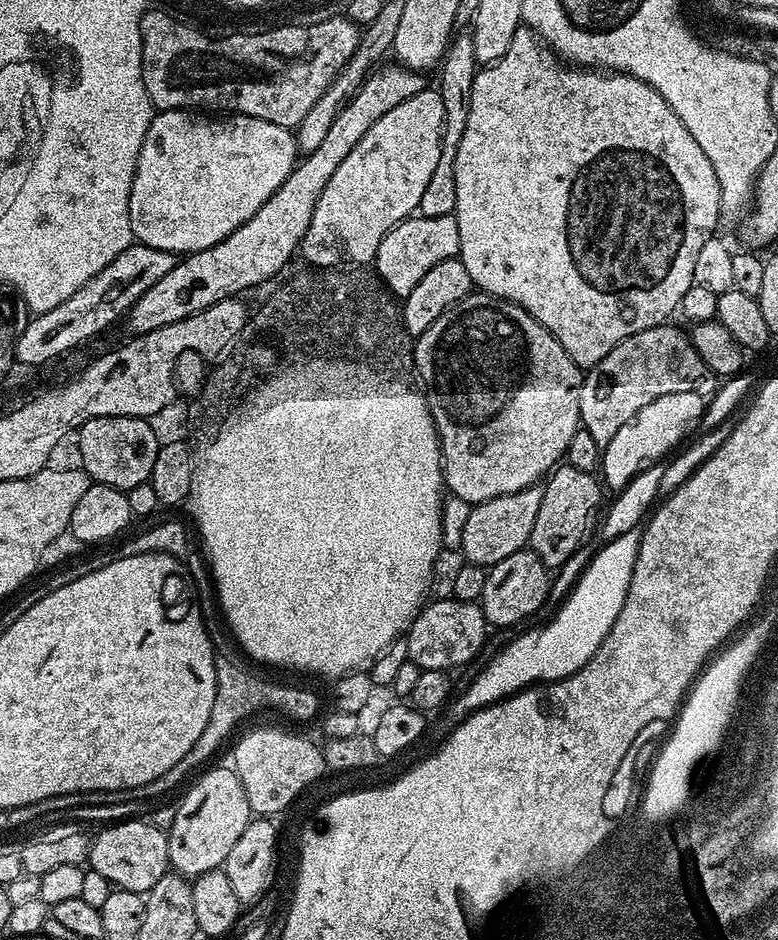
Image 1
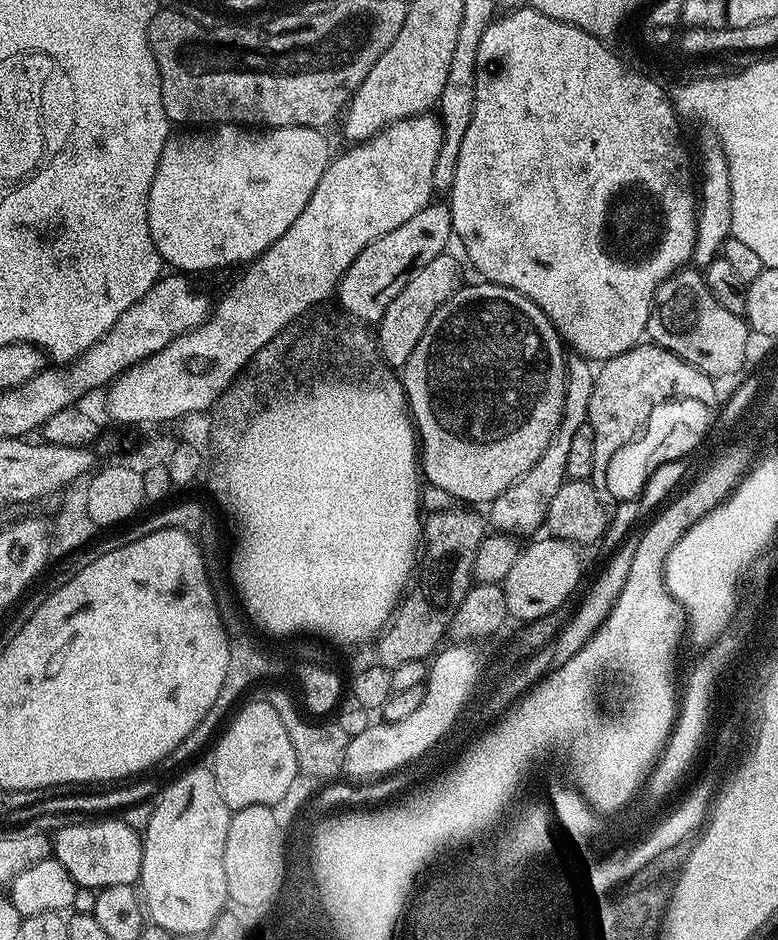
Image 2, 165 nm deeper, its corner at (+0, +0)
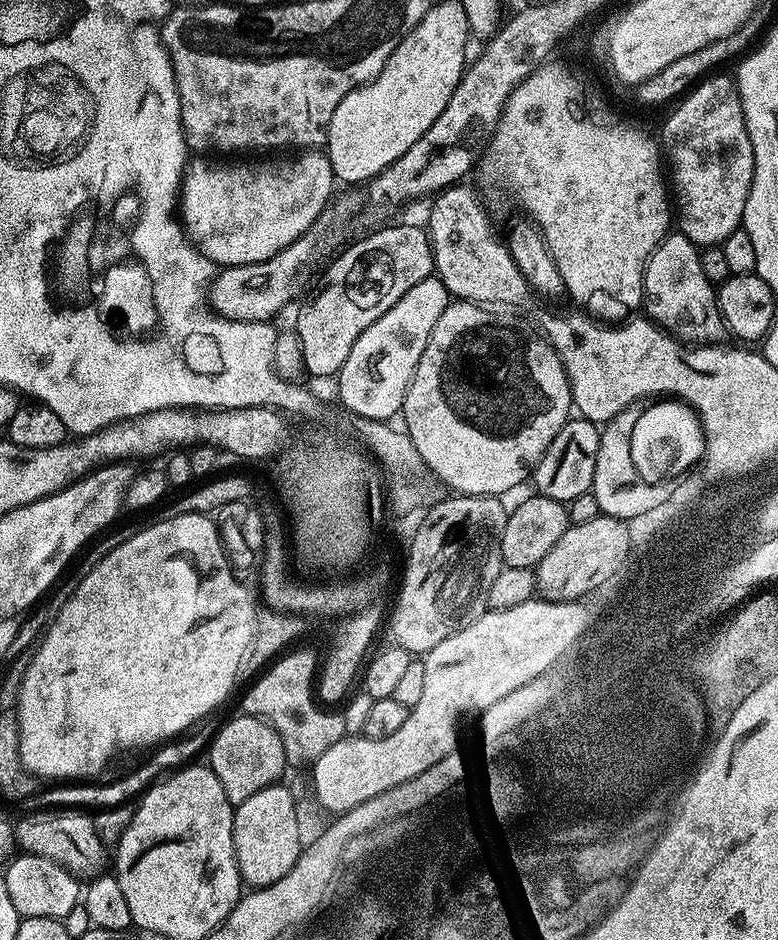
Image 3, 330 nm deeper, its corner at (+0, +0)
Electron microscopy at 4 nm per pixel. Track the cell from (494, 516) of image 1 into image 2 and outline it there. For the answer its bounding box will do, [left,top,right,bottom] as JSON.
[486,355,594,534]

